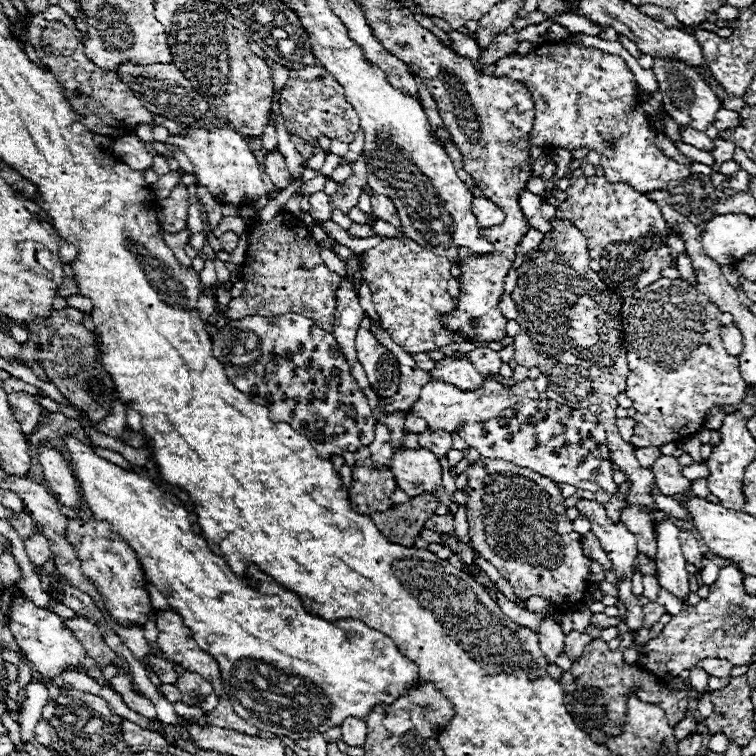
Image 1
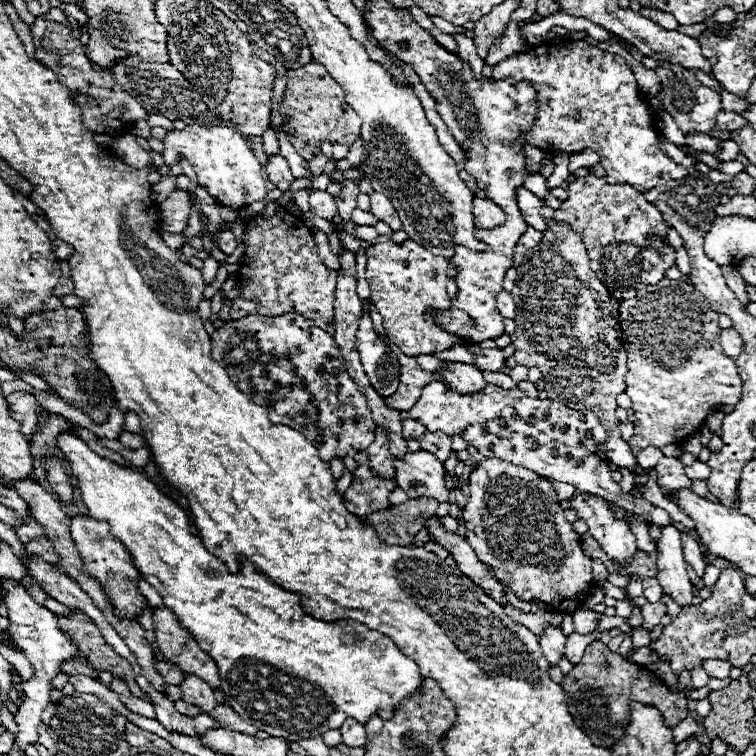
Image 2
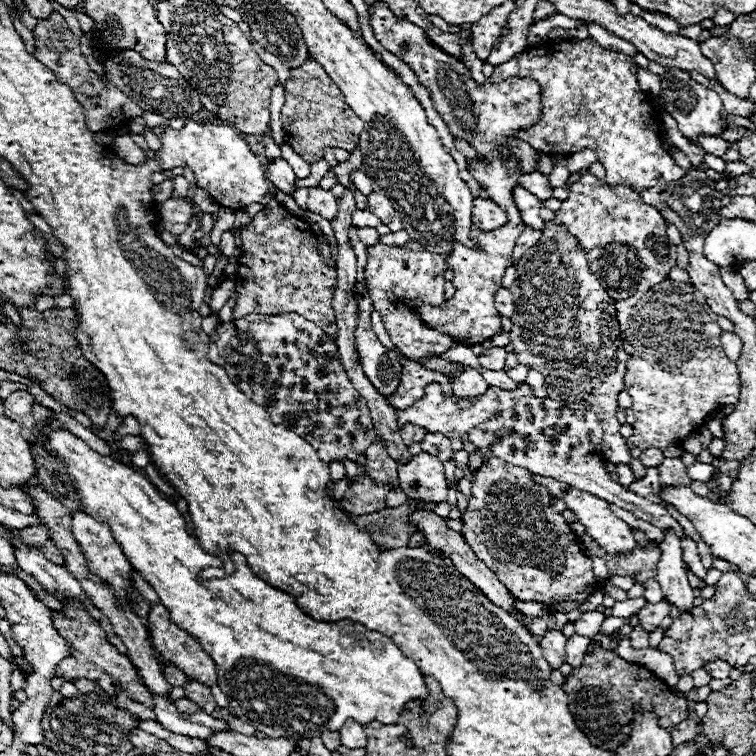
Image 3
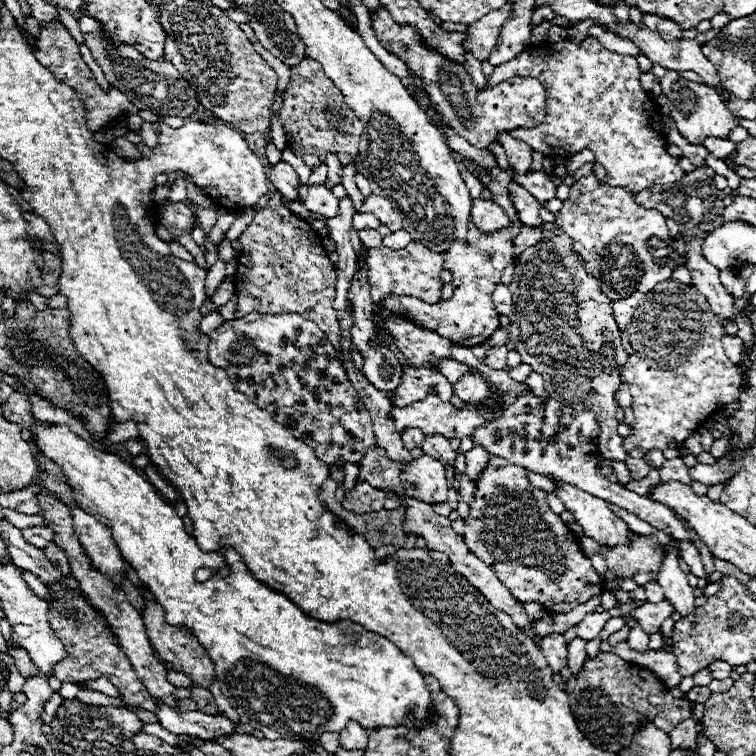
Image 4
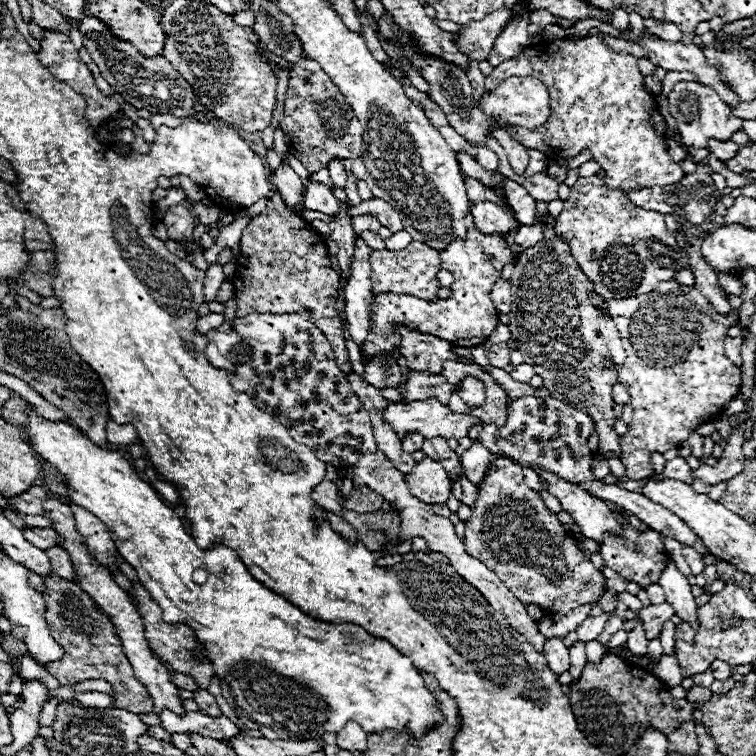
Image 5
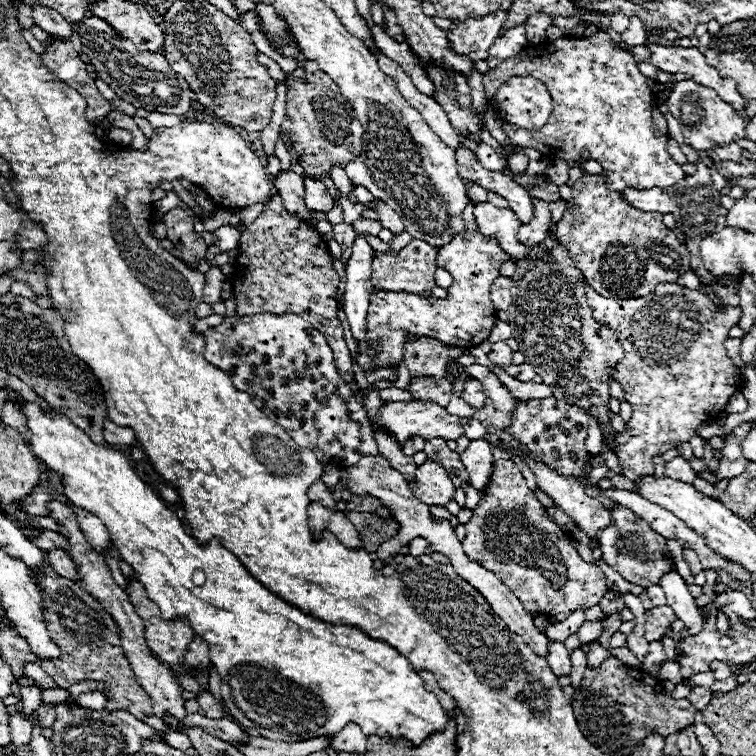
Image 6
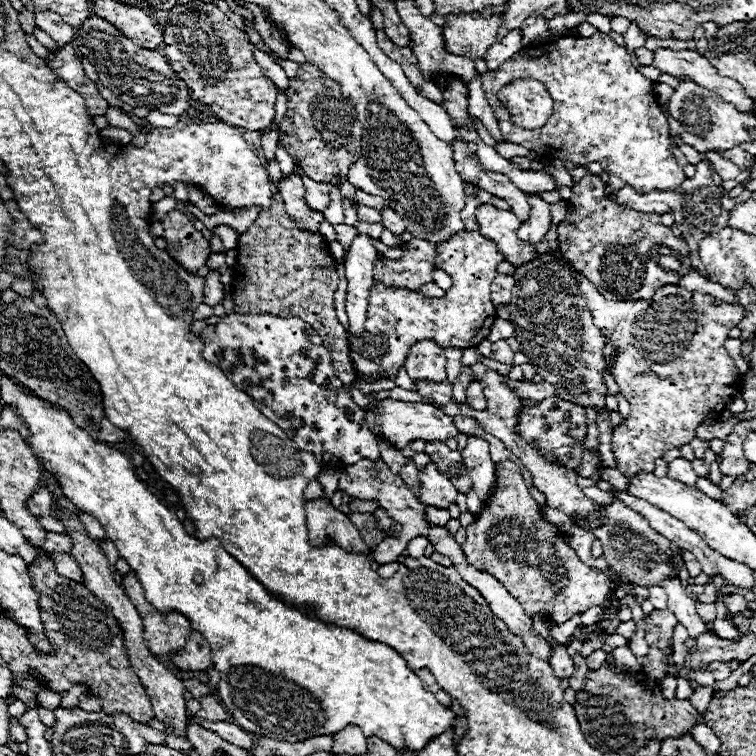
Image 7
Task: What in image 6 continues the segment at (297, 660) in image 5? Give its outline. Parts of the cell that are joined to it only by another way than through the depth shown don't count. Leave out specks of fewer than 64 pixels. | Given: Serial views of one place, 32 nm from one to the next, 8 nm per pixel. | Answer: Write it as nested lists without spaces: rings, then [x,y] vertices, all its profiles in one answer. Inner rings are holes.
[[[4,386],[4,390],[6,402],[22,402],[22,414],[26,416],[32,434],[28,442],[34,454],[50,470],[62,476],[64,494],[74,506],[88,510],[102,520],[112,544],[118,548],[122,560],[134,568],[138,582],[144,586],[148,598],[160,608],[162,618],[186,618],[192,630],[210,644],[210,660],[214,670],[220,674],[220,696],[240,726],[266,738],[286,738],[294,742],[294,738],[336,734],[348,722],[354,722],[368,736],[384,736],[392,742],[406,738],[412,746],[422,746],[430,734],[442,732],[450,716],[438,704],[436,696],[424,688],[422,678],[398,650],[386,642],[368,638],[358,628],[326,624],[290,606],[280,596],[266,590],[232,552],[220,546],[218,540],[200,546],[192,536],[188,536],[176,514],[136,476],[126,456],[118,450],[94,444],[66,414],[48,416],[38,402],[28,402],[8,386]],[[196,570],[202,570],[206,576],[202,586],[192,582]]]

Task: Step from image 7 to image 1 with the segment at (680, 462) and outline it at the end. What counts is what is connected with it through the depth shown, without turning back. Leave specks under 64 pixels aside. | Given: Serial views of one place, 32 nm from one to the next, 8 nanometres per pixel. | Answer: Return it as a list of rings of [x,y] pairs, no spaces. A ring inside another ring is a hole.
[[[674,456],[658,458],[658,462],[650,470],[654,472],[656,486],[664,496],[672,496],[690,488],[690,480],[682,476],[682,466]]]

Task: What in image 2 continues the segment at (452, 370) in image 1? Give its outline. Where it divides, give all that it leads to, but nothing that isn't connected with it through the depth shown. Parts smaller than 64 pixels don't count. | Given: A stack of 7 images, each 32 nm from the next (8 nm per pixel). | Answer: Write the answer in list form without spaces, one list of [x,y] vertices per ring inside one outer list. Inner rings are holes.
[[[450,362],[450,368],[440,374],[450,386],[454,386],[454,390],[458,390],[458,394],[476,394],[486,384],[480,370],[462,362]]]

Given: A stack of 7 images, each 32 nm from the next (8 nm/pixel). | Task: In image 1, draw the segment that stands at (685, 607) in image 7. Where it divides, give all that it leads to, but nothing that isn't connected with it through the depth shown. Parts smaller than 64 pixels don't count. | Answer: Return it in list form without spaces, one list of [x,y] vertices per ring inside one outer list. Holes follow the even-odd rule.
[[[668,518],[666,522],[658,524],[656,530],[658,582],[664,590],[674,594],[684,604],[690,594],[690,582],[686,572],[686,560],[680,548],[680,528]]]

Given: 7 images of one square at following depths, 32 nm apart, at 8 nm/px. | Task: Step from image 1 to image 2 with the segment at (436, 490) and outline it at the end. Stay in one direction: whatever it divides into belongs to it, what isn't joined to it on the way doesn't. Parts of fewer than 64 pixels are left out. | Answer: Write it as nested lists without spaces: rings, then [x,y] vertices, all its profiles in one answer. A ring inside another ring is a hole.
[[[426,452],[406,454],[402,460],[394,458],[396,466],[396,484],[410,498],[432,498],[436,502],[448,502],[448,490],[444,484],[444,466],[442,462]]]

